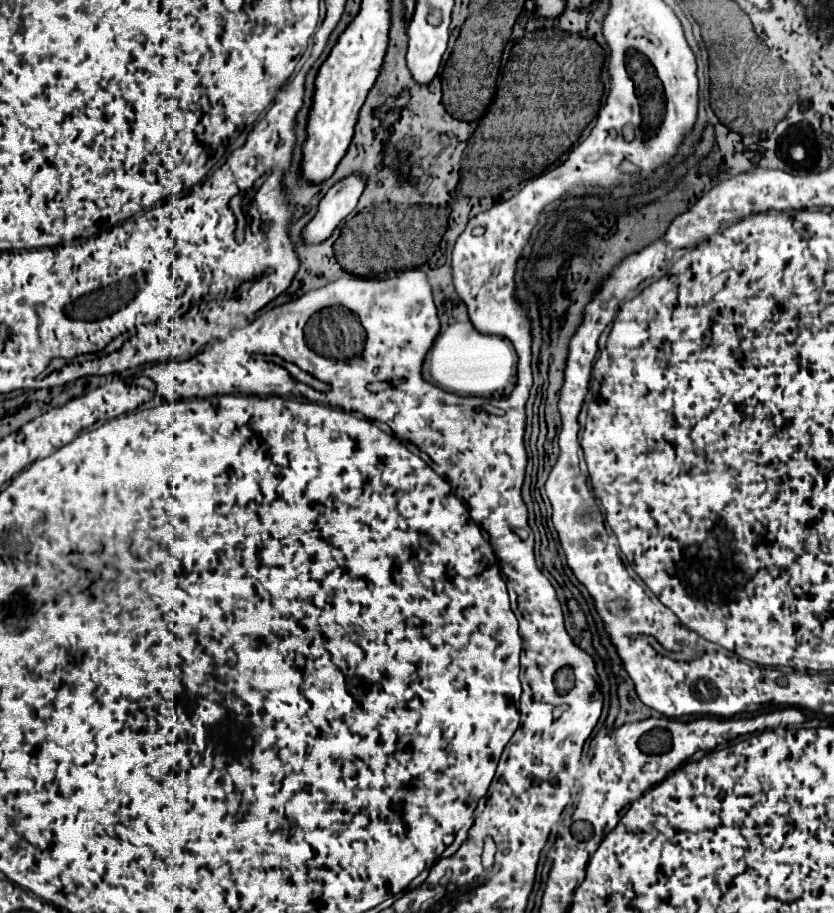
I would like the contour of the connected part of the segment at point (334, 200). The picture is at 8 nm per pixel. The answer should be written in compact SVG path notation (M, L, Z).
M349 176L337 182L337 186L333 186L321 200L313 220L305 226L301 234L303 242L305 244L325 242L339 226L339 222L355 210L357 200L363 192L363 186L365 186L365 180L361 176Z

